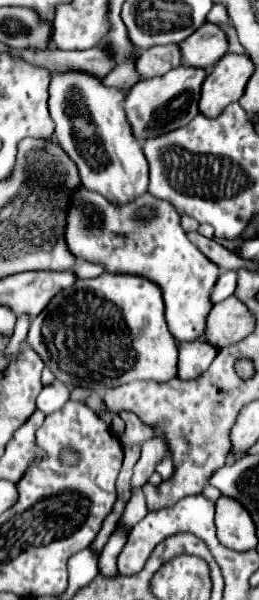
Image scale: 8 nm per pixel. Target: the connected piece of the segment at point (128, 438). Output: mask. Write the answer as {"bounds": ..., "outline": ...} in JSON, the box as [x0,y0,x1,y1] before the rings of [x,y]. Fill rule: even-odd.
{"bounds":[119,410,155,444],"outline":[[[121,410],[119,416],[123,418],[125,422],[125,434],[123,434],[123,442],[127,444],[145,444],[147,440],[151,440],[151,436],[155,434],[155,430],[151,426],[147,426],[137,414],[133,412],[127,412],[127,410]]]}

